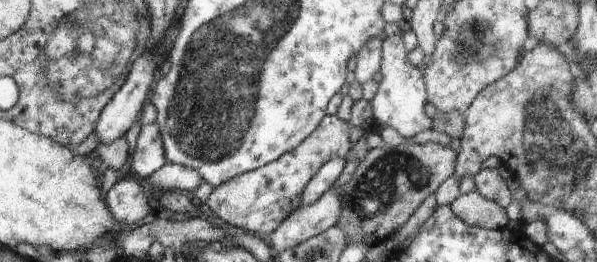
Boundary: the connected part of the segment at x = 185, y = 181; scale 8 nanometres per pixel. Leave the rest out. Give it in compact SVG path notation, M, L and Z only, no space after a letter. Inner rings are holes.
M168 162L149 176L149 184L157 188L157 194L166 190L181 190L191 196L201 184L201 180L201 176L195 170Z

